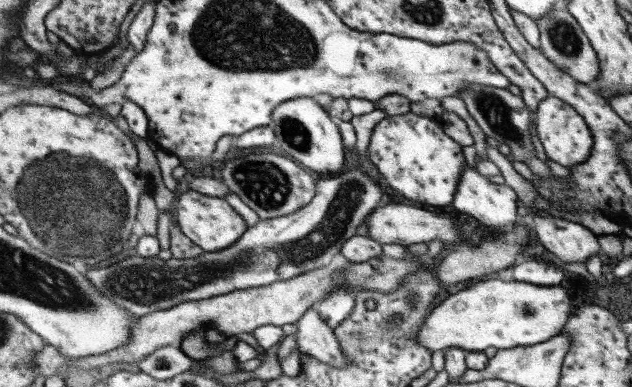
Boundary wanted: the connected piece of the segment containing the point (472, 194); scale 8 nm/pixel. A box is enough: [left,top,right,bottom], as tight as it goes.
[453,165,520,228]

